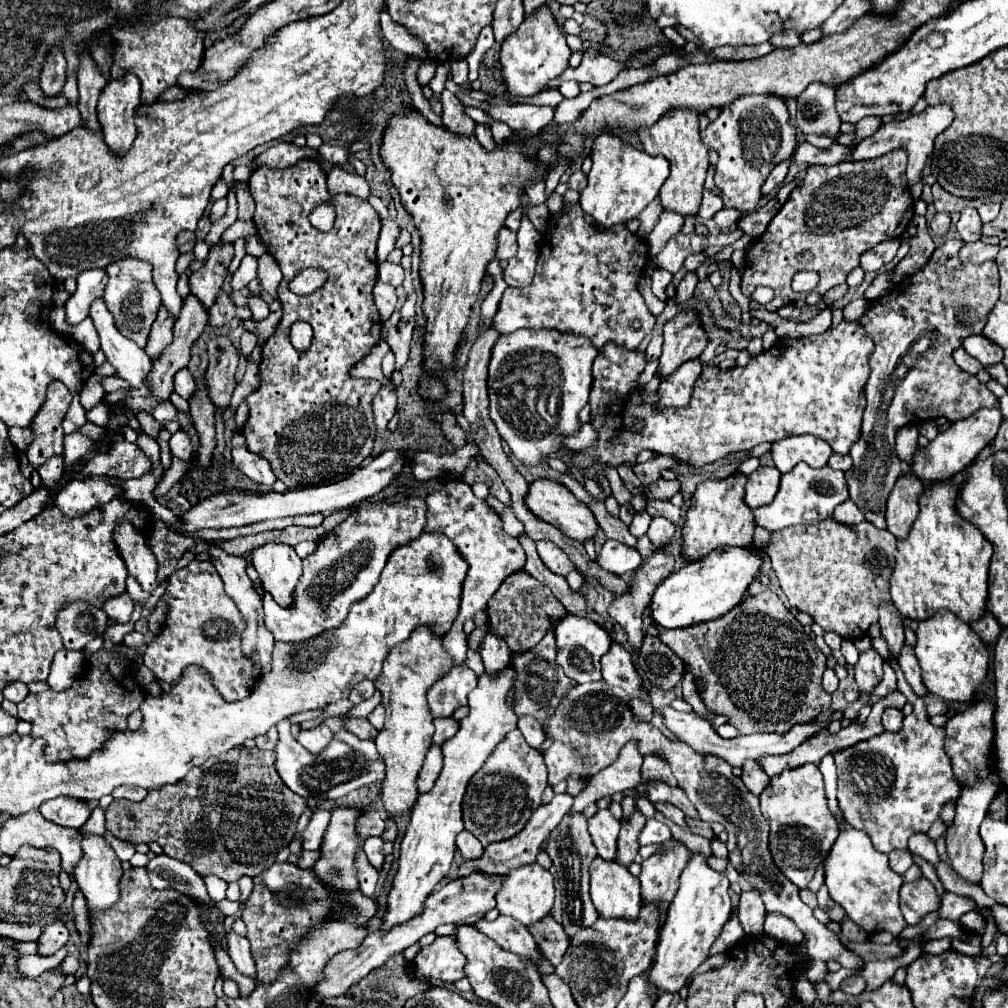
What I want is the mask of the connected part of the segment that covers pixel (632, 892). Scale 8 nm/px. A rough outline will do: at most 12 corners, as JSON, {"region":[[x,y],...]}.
{"region":[[596,857],[590,897],[602,919],[636,921],[638,879]]}

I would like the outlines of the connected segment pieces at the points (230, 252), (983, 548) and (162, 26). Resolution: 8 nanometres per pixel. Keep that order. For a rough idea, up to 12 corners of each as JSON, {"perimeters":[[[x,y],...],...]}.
{"perimeters":[[[212,247],[190,293],[212,307],[222,291],[234,247]],[[950,481],[920,497],[890,595],[906,617],[988,611],[992,543]],[[186,19],[116,27],[110,75],[134,73],[142,105],[198,71],[204,35]]]}

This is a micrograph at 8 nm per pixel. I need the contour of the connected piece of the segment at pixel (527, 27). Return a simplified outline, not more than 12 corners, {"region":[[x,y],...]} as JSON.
{"region":[[542,5],[502,43],[508,93],[532,97],[572,51]]}

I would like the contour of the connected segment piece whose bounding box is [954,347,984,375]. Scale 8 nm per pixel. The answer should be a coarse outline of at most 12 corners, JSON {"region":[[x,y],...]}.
{"region":[[962,347],[954,351],[956,361],[964,371],[976,375],[982,367]]}

